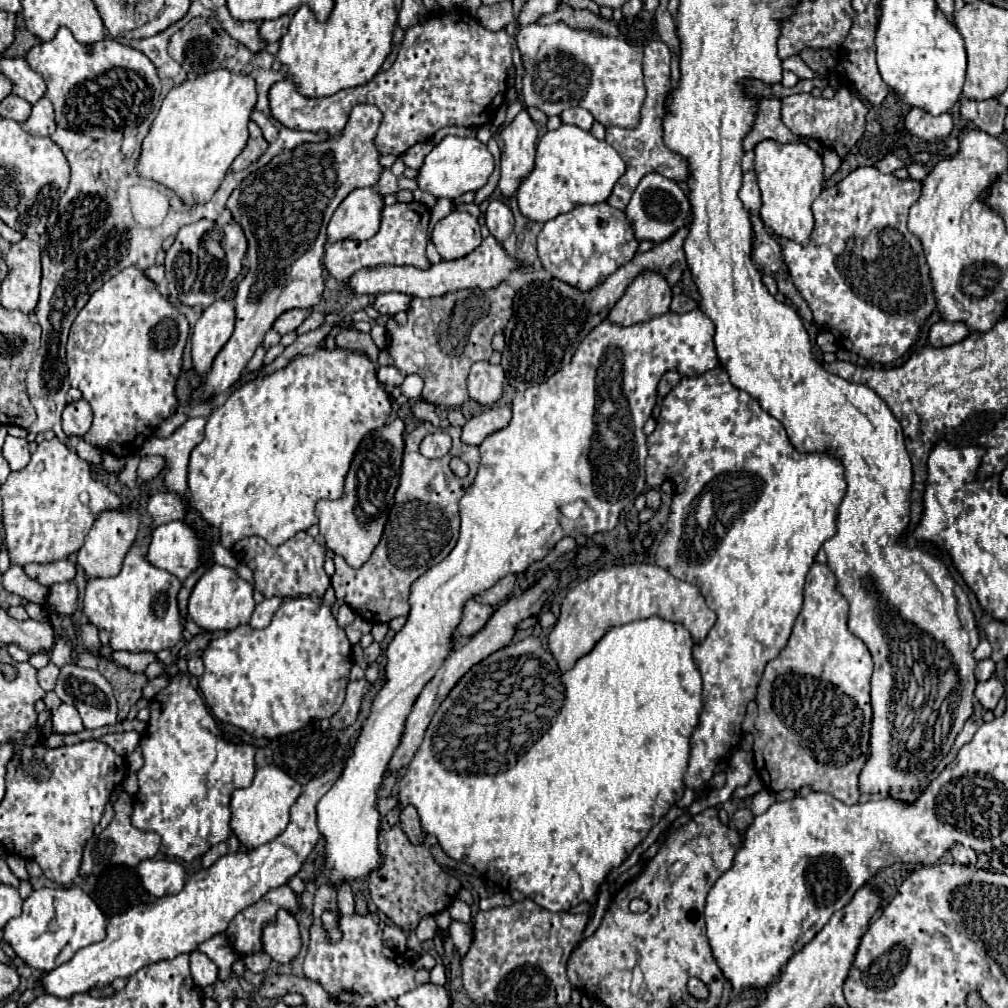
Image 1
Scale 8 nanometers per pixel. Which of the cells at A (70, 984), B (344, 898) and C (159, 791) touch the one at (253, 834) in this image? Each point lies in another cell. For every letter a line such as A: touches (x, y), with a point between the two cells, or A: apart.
A: touches (286, 824)
B: apart
C: touches (231, 797)

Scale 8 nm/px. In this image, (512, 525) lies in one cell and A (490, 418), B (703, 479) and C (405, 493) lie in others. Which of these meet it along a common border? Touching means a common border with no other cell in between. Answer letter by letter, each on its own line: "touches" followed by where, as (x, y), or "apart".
A: touches (502, 428)
B: touches (645, 462)
C: touches (457, 537)

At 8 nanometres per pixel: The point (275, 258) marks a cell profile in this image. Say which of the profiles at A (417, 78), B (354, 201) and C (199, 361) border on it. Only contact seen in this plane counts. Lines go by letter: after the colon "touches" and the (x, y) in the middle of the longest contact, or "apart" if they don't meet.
A: touches (376, 130)
B: touches (338, 206)
C: touches (228, 338)

